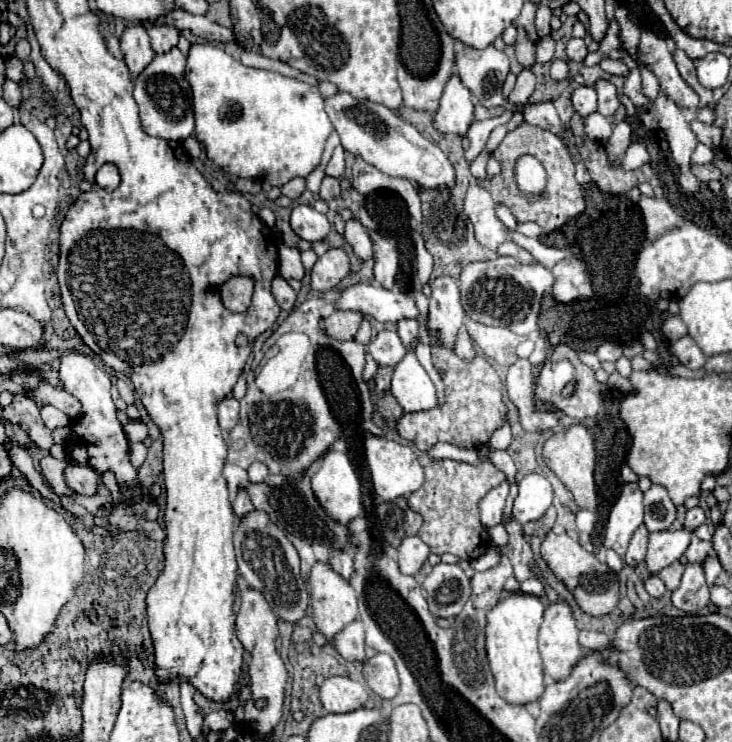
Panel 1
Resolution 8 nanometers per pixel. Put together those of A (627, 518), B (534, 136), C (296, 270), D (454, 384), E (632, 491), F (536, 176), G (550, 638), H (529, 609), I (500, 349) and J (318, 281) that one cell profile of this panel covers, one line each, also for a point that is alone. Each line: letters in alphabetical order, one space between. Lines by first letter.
A E
B
C
D
F
G
H
I
J

